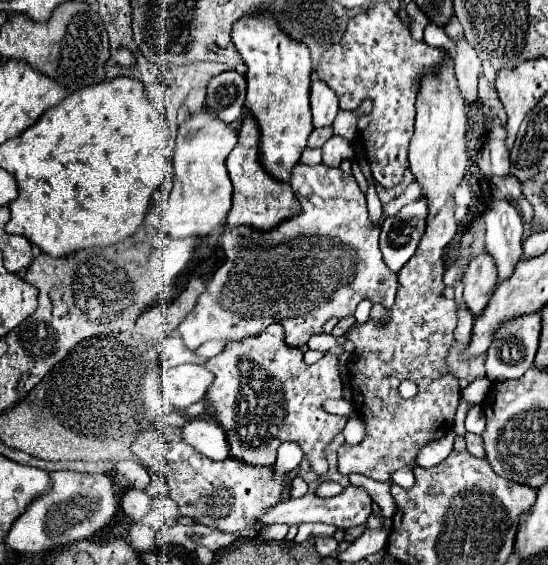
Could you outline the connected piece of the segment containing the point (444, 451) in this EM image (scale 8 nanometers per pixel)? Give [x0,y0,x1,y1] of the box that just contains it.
[416,433,456,467]

